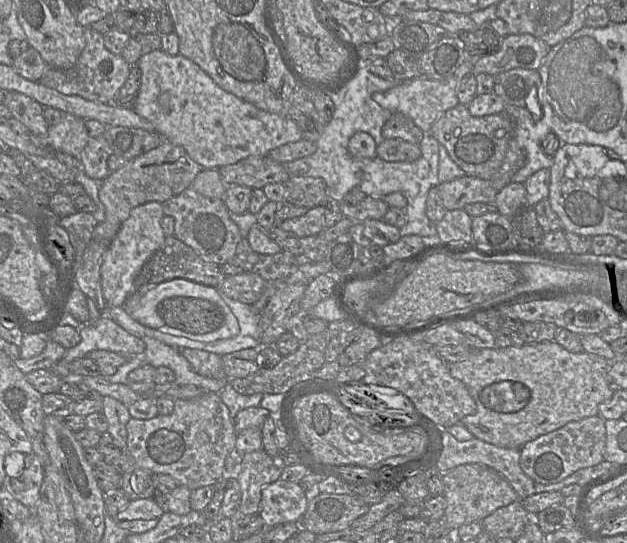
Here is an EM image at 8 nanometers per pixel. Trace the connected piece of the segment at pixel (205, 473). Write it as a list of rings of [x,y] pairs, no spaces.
[[[203,391],[196,398],[175,399],[169,415],[149,420],[132,418],[126,424],[127,449],[137,467],[167,474],[190,490],[213,486],[225,476],[226,457],[234,449],[235,426],[218,394]]]

